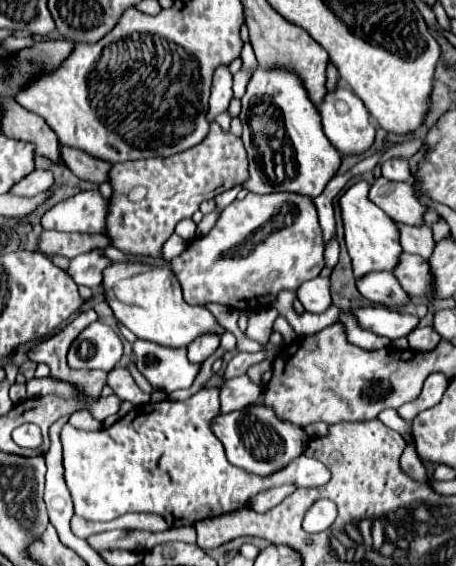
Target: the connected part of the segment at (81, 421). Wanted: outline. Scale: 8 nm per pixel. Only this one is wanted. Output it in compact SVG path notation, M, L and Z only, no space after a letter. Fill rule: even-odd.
M76 411L74 417L70 417L70 425L74 425L74 427L92 427L92 431L96 431L96 429L102 427L100 421L96 421L96 419L94 419L90 413L86 413L86 411Z

